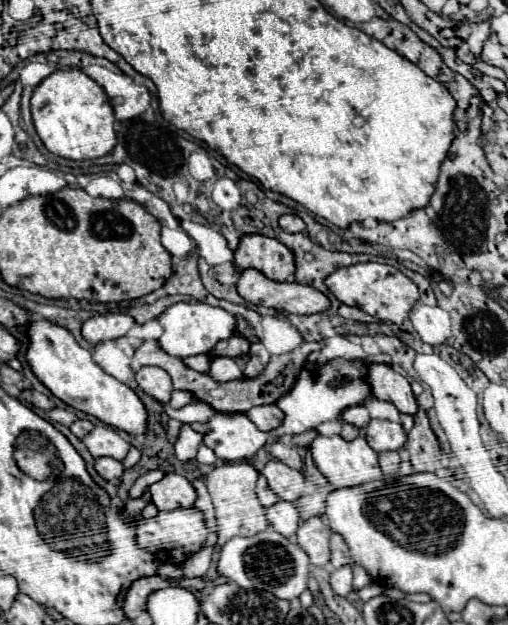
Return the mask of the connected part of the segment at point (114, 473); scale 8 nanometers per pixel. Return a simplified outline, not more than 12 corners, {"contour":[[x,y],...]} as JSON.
{"contour":[[98,458],[94,468],[104,480],[116,480],[124,466],[114,458]]}

